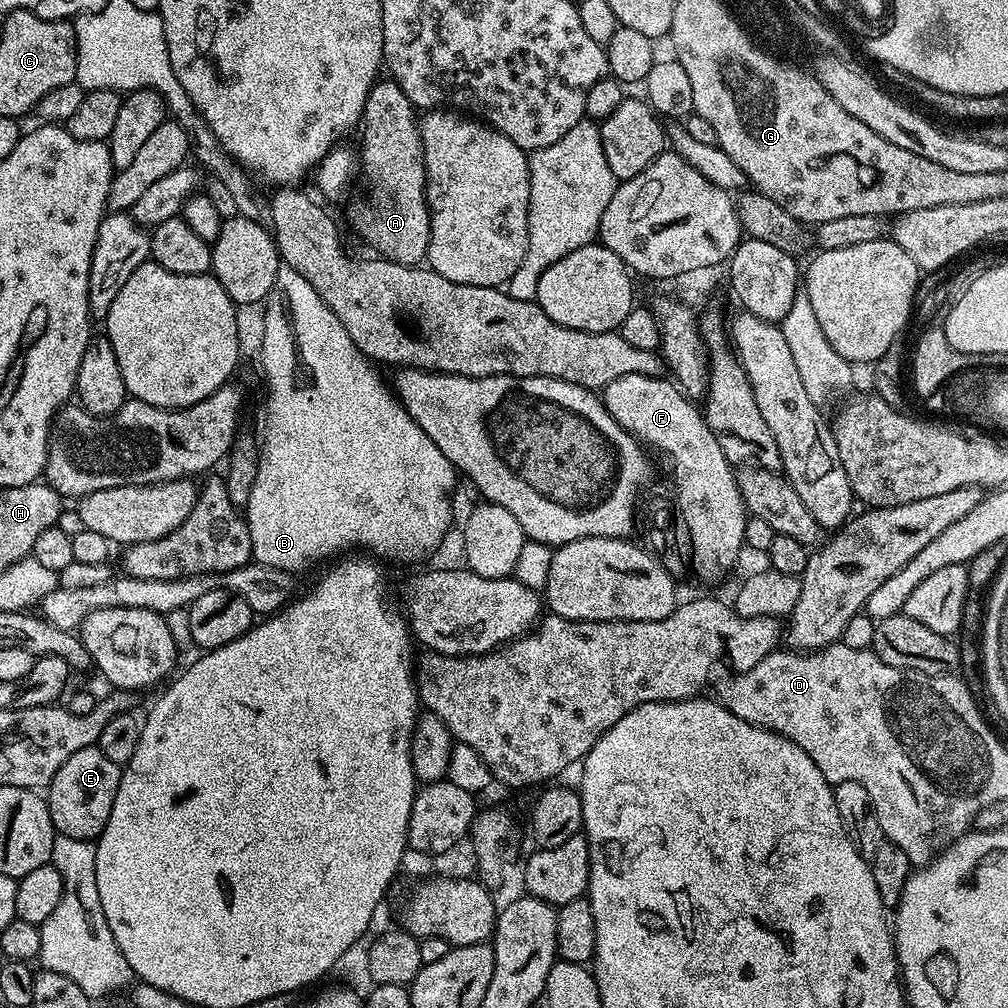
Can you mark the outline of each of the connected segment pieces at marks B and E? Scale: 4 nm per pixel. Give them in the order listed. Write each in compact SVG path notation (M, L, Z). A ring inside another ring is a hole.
M281 263L281 265L280 265L280 269L279 269L279 270L278 270L278 274L274 274L274 286L270 286L270 294L269 294L269 295L268 295L268 298L267 298L267 300L265 300L265 301L263 301L263 303L264 303L264 306L265 306L265 316L266 316L266 332L265 332L265 338L263 338L263 340L262 340L262 346L261 346L261 348L260 348L260 353L259 353L259 355L258 355L258 361L260 361L260 364L261 364L261 366L262 366L262 367L264 367L264 376L265 376L265 378L266 378L266 379L268 379L268 417L266 417L266 418L265 418L265 420L264 420L264 428L265 428L265 432L264 432L264 442L263 442L263 438L262 438L262 443L261 443L261 444L260 444L260 445L259 445L259 459L258 459L258 462L257 462L257 477L256 477L256 478L254 478L254 484L253 484L253 489L252 489L252 490L250 490L250 498L249 498L249 502L248 502L248 505L247 505L247 507L246 507L246 519L247 519L247 521L248 521L248 529L249 529L249 530L250 530L250 542L251 542L251 543L252 543L252 560L253 560L253 561L255 561L255 563L258 563L258 564L265 564L265 565L266 565L266 566L274 566L274 567L275 567L275 568L281 568L281 570L283 570L283 571L284 571L284 572L290 572L290 573L293 573L293 574L296 574L296 573L299 573L299 572L298 572L298 570L299 570L299 568L308 568L308 567L310 567L310 566L311 566L311 564L316 564L316 563L318 563L318 562L319 562L319 560L328 560L328 559L329 559L329 560L328 560L328 561L331 561L331 560L332 560L332 559L333 559L333 558L336 558L336 557L339 557L339 556L340 556L340 555L341 555L341 554L344 554L344 553L340 553L340 554L339 554L339 552L344 552L344 551L346 551L346 550L347 550L347 548L365 548L365 550L366 550L366 551L368 551L368 552L365 552L365 553L368 553L368 554L371 554L371 555L372 555L372 556L373 556L373 557L376 557L376 558L381 558L381 557L380 557L380 556L385 556L385 558L386 558L386 559L388 559L388 560L420 560L420 559L422 559L422 558L423 558L423 556L424 556L424 555L426 555L426 554L427 554L427 552L432 552L432 551L434 551L434 550L435 550L435 548L436 548L436 547L438 547L438 546L439 546L439 544L440 544L440 543L442 543L442 542L443 542L443 540L444 540L444 535L446 535L446 534L447 534L447 532L448 532L448 527L450 527L450 526L451 526L451 524L452 524L452 491L454 491L454 490L455 490L455 488L456 488L456 479L458 479L458 473L457 473L457 470L456 470L456 467L455 467L455 466L454 466L454 465L453 465L453 464L452 464L452 463L451 463L451 462L450 462L450 458L446 458L446 454L442 454L442 450L438 450L438 446L434 446L434 442L430 442L430 438L429 438L429 437L428 437L428 435L427 435L427 434L426 434L426 430L422 430L422 426L418 426L418 422L414 422L414 418L410 418L410 414L409 414L409 413L408 413L408 412L407 412L407 410L405 410L405 409L404 409L404 405L403 405L403 404L401 404L401 402L400 402L400 398L399 398L399 396L397 396L397 395L396 395L396 393L395 393L395 391L393 391L393 389L392 389L392 388L391 388L391 387L389 387L389 385L388 385L388 388L387 388L387 386L386 386L386 385L384 385L384 380L383 380L383 378L382 378L382 377L380 377L380 376L379 376L379 374L378 374L378 373L376 373L376 372L375 372L375 370L376 370L376 371L377 371L377 369L376 369L376 368L375 368L375 367L374 367L374 364L373 364L373 361L371 361L371 360L369 360L369 359L368 359L368 357L367 357L367 356L363 356L363 354L361 354L361 353L360 353L360 351L359 351L359 350L358 350L358 346L354 346L354 342L353 342L353 341L352 341L352 339L351 339L351 338L350 338L350 334L346 334L346 326L342 326L342 322L338 322L338 314L334 314L334 310L330 310L330 306L326 306L326 302L322 302L322 298L318 298L318 290L314 290L314 286L310 286L310 282L306 282L306 278L302 278L302 274L298 274L298 270L294 270L294 269L293 269L293 268L292 268L292 267L290 267L290 265L288 265L288 264L286 264L286 263Z
M98 746L83 748L78 750L78 754L70 754L70 758L66 758L62 765L62 770L54 774L46 789L50 818L57 833L90 841L99 838L118 794L121 771L121 765L110 762L110 758L106 758L106 754L102 754Z

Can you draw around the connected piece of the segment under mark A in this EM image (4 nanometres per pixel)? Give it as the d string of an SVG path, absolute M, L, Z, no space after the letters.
M391 78L377 79L372 85L370 94L366 98L366 106L364 107L364 115L362 117L362 129L364 128L364 141L360 144L360 152L358 148L358 168L368 175L368 201L357 210L352 216L352 224L360 231L360 236L368 244L373 244L377 248L379 255L386 260L392 260L395 264L410 264L420 266L425 263L428 255L428 243L432 237L432 218L428 211L428 201L426 199L426 181L424 179L424 147L422 146L422 138L420 137L420 126L418 123L418 109L416 105L410 102L410 98L406 98L406 94L402 90L402 86L398 86L395 80Z

